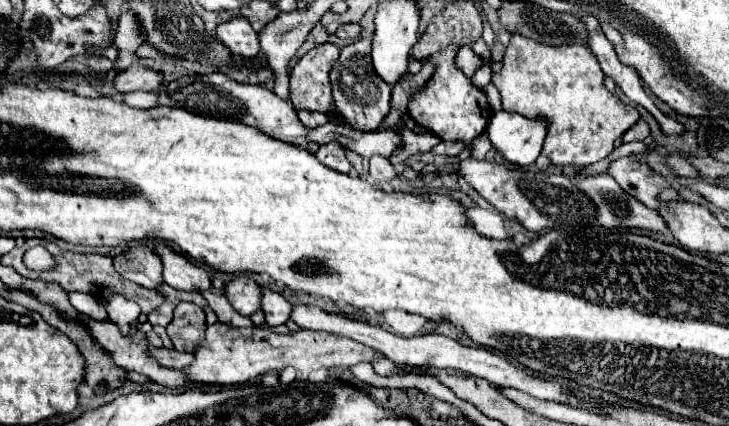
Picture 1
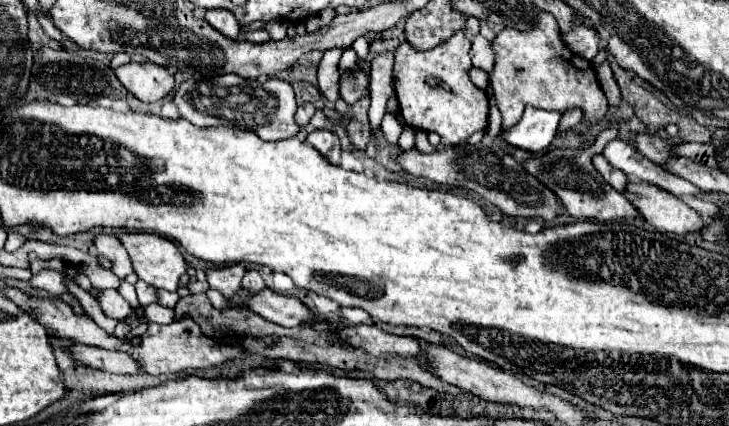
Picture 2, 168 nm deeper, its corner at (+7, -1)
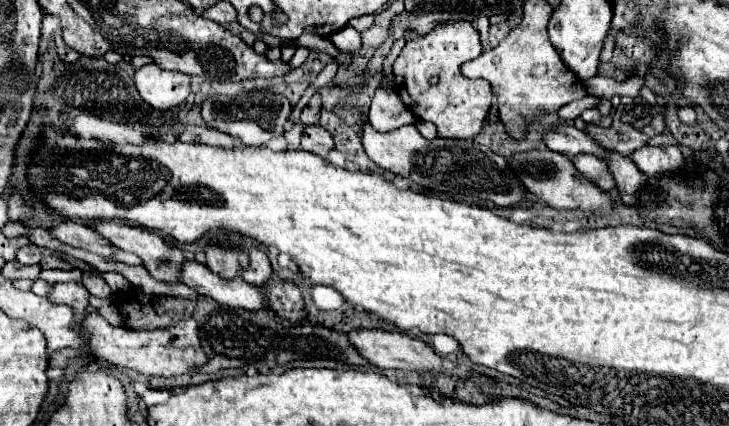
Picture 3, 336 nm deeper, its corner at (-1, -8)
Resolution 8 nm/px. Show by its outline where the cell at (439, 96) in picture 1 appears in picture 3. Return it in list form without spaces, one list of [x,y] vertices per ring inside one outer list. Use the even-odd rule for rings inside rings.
[[[448,22],[438,24],[422,38],[410,40],[396,58],[394,76],[400,98],[416,118],[436,124],[438,136],[468,140],[480,134],[492,102],[492,86],[484,78],[470,80],[460,72],[460,66],[480,56],[480,52],[480,36],[470,22]],[[432,76],[438,76],[438,84],[430,84]]]

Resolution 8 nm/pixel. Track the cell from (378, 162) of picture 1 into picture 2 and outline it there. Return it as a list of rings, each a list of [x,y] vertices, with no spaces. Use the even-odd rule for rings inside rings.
[[[380,53],[372,59],[372,73],[370,73],[370,125],[374,129],[380,127],[380,121],[386,113],[386,101],[394,95],[394,85],[392,85],[392,65],[394,65],[394,55],[392,53]]]

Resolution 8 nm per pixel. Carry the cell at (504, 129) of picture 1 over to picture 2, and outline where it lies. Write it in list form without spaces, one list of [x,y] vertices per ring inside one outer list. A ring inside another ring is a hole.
[[[528,107],[520,123],[516,123],[510,129],[504,129],[502,137],[514,147],[520,147],[532,153],[542,151],[554,139],[560,117],[562,117],[560,111],[542,111],[542,109]]]

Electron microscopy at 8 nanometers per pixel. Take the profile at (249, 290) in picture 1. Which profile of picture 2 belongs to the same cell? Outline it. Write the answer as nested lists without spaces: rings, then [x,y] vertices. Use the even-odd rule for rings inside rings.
[[[240,263],[220,267],[220,269],[214,267],[214,269],[206,271],[206,279],[208,279],[210,287],[218,289],[226,299],[234,297],[234,293],[238,293],[242,277],[244,277],[244,267]]]

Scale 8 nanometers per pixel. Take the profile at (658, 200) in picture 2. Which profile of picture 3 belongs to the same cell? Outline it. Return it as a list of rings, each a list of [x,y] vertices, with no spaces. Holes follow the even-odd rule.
[[[612,152],[606,162],[610,172],[614,174],[622,202],[628,206],[636,206],[636,192],[640,192],[640,184],[646,184],[646,176],[636,168],[636,164],[632,164],[630,158],[620,156],[618,152]]]

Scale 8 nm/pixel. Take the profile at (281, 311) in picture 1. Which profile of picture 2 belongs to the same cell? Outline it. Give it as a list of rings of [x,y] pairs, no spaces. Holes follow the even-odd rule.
[[[248,269],[244,273],[244,279],[242,279],[242,285],[248,287],[248,289],[264,289],[264,279],[260,277],[260,273],[256,269]]]

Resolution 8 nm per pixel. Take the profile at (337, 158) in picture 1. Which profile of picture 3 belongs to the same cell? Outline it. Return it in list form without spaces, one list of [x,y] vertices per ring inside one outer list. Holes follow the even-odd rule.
[[[306,126],[302,136],[302,148],[318,156],[328,156],[330,150],[334,150],[334,138],[328,130],[320,126]]]

